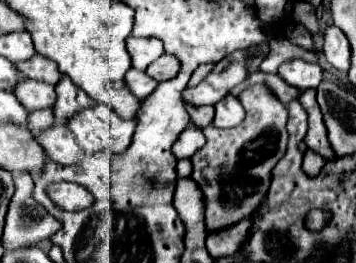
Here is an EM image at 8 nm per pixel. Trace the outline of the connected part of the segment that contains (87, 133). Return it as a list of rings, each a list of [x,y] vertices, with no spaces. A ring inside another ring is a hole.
[[[96,105],[68,121],[68,129],[86,153],[124,153],[136,129],[136,121],[120,119],[110,107]]]

